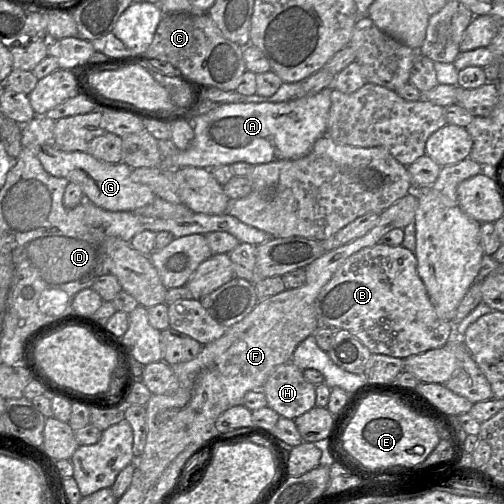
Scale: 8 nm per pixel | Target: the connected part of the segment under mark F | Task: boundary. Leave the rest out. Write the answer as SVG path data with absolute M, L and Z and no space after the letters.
M417 188L384 210L379 221L364 236L325 252L304 269L306 281L303 286L286 289L274 296L258 301L253 310L240 322L226 328L225 333L217 340L202 345L199 354L192 360L171 366L178 380L178 389L171 395L152 395L145 405L147 435L142 455L136 460L136 468L150 480L150 489L156 485L168 465L190 444L199 444L210 432L214 431L217 418L227 409L242 405L245 394L263 387L273 369L291 361L296 347L308 336L313 335L319 327L316 319L316 299L321 289L329 282L344 261L359 250L380 243L381 238L389 231L404 229L415 219L418 207Z

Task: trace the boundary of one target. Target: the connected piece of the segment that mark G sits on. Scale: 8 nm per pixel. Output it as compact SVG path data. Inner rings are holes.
M44 144L39 148L38 158L49 174L79 184L86 200L107 211L135 211L150 204L156 197L151 188L131 178L132 169L124 162L105 163L88 152L64 152L50 144Z

